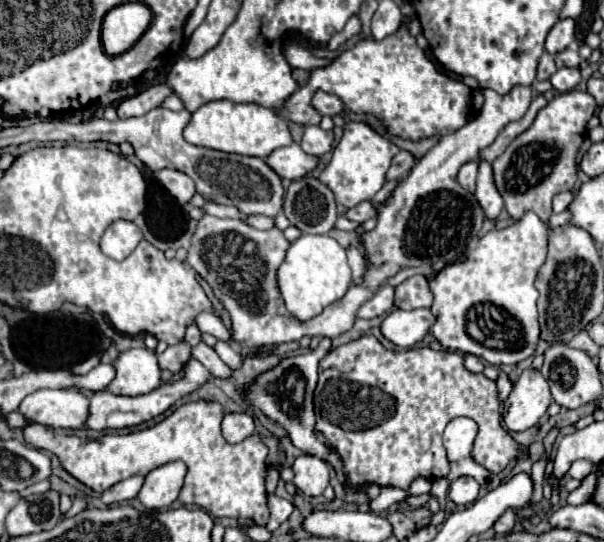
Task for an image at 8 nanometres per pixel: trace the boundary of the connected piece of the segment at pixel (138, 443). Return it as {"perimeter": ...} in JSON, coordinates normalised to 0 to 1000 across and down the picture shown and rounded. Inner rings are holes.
{"perimeter":[[[331,738],[291,753],[275,775],[258,786],[219,801],[172,801],[166,812],[136,812],[129,804],[93,801],[60,779],[36,790],[36,801],[50,823],[86,834],[116,878],[162,911],[179,904],[185,893],[209,886],[212,878],[238,878],[258,860],[285,849],[301,849],[311,863],[305,878],[308,893],[295,915],[301,930],[328,930],[358,956],[404,956],[437,970],[444,963],[437,900],[444,827],[427,801],[417,801],[394,819],[377,819],[364,793],[368,764],[371,760],[361,742]]]}

